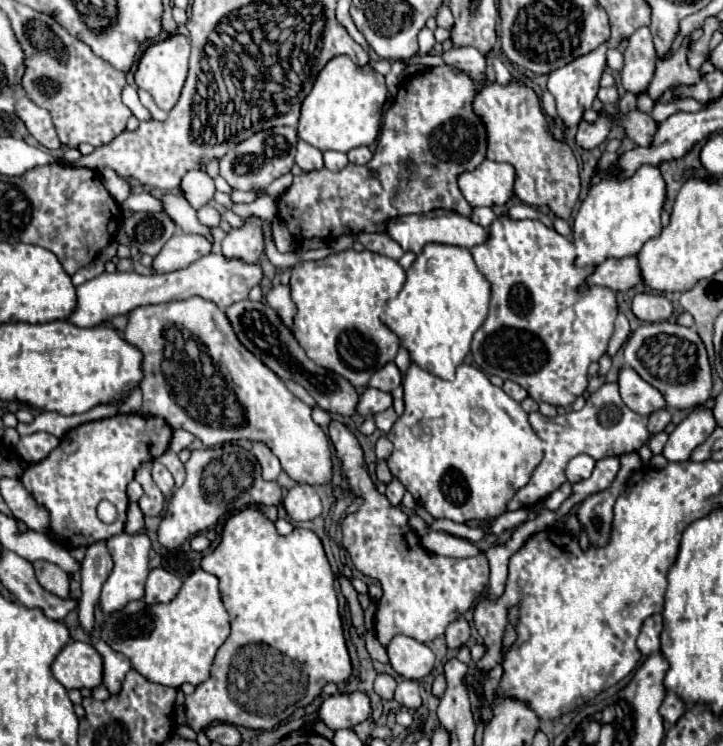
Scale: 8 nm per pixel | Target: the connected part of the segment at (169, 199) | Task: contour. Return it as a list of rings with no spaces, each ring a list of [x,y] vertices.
[[[166,194],[162,198],[164,202],[164,212],[176,222],[176,226],[182,232],[192,232],[192,234],[202,234],[208,240],[212,240],[210,236],[210,228],[202,226],[196,218],[196,210],[182,198],[182,196],[174,196],[174,194]]]

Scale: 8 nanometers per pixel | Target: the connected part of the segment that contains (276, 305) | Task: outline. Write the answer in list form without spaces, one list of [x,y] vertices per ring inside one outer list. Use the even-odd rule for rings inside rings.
[[[290,284],[272,286],[270,292],[266,294],[266,302],[282,318],[282,324],[292,328],[296,306],[294,306],[294,300],[292,300],[292,294],[290,294]]]

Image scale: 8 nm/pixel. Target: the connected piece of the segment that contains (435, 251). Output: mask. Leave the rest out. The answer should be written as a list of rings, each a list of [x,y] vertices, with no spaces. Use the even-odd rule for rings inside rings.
[[[428,244],[416,262],[408,268],[408,278],[400,294],[386,302],[380,320],[398,336],[400,346],[408,350],[410,362],[418,364],[422,370],[450,380],[454,378],[456,368],[462,364],[466,354],[470,352],[472,334],[482,326],[488,316],[488,302],[490,302],[490,284],[478,272],[474,258],[468,248],[448,246],[448,244]]]

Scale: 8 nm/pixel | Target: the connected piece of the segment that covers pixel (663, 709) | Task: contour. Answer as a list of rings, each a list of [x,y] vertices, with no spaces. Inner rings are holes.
[[[672,692],[666,694],[666,698],[664,698],[662,706],[660,706],[660,714],[662,714],[664,722],[668,722],[668,724],[676,724],[676,720],[684,714],[684,710],[686,710],[684,702],[682,700],[678,702],[678,696],[672,694]],[[678,710],[680,710],[680,714],[678,714]]]

